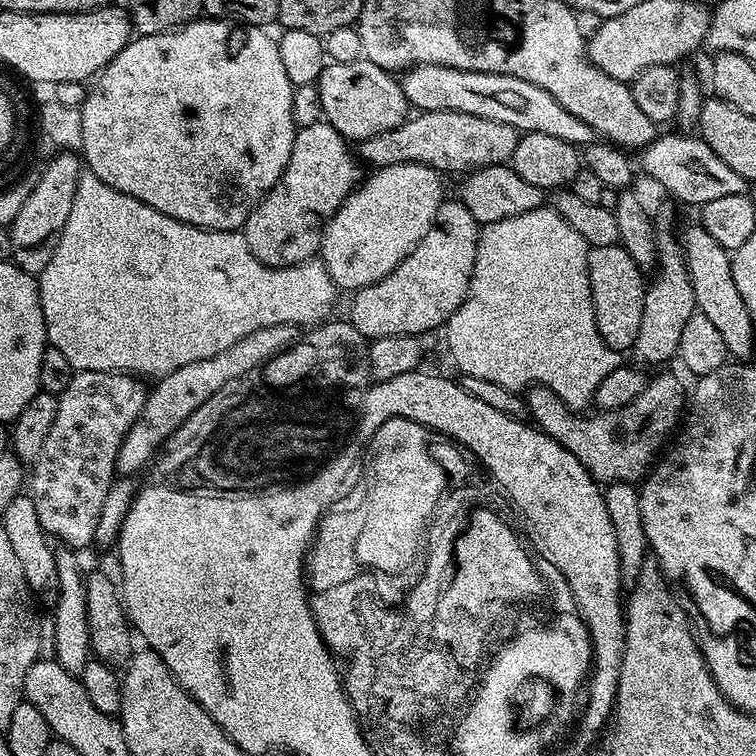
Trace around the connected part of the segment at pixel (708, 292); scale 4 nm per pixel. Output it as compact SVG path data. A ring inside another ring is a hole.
M692 222L684 234L682 232L682 243L697 309L721 331L729 357L740 362L751 361L754 326L750 322L750 310L746 310L746 302L742 302L742 294L738 294L738 286L734 286L729 249L718 246L718 241L698 222Z

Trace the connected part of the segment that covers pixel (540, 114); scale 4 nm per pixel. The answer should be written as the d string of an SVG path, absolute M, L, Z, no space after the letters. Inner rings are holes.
M417 64L415 68L407 69L398 81L409 105L421 112L454 110L462 114L478 114L478 118L506 122L506 126L514 126L521 134L541 132L577 146L594 144L598 140L598 133L586 126L582 118L574 118L574 114L570 114L570 110L566 110L566 106L562 106L558 98L546 94L542 86L534 86L534 82L526 82L510 74L471 72L437 64Z

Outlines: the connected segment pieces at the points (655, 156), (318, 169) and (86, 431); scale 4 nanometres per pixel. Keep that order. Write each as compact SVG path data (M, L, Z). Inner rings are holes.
M696 134L657 135L645 148L639 149L638 168L643 175L645 172L650 179L657 180L670 195L693 206L714 202L714 198L726 198L730 194L745 194L750 188L749 181L744 180L738 170L726 166L726 162L722 162L722 158L718 158L718 154L710 150L708 143Z
M327 122L297 128L290 162L278 182L258 202L242 229L246 246L268 268L289 268L319 253L325 223L361 183L359 159L348 153L349 141Z
M76 372L70 386L60 393L54 426L50 426L50 434L42 445L42 454L38 454L36 463L30 468L30 495L38 510L41 526L49 537L57 536L61 545L81 550L95 541L104 495L112 487L117 475L118 450L130 426L134 426L138 414L142 414L142 406L148 397L149 389L146 384L144 388L144 384L143 379L127 372Z

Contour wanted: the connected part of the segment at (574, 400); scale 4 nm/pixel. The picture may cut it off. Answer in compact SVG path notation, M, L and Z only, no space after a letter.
M537 206L529 212L519 211L515 216L507 216L501 220L495 220L483 225L478 238L478 254L474 258L474 270L470 278L470 286L462 306L454 310L454 314L448 319L448 323L442 329L442 335L448 339L448 352L452 360L461 369L463 375L473 375L474 378L486 379L496 382L499 386L506 387L509 391L519 393L531 385L549 387L558 398L573 410L584 410L587 404L591 405L596 398L598 382L610 374L610 370L621 367L621 353L615 352L606 342L602 342L602 334L598 334L598 322L592 305L590 294L590 278L588 277L588 244L578 234L578 230L572 229L565 220L550 206Z

